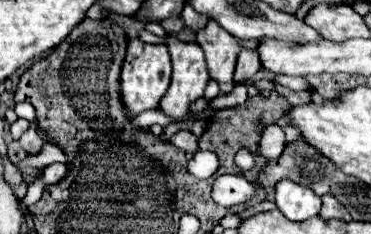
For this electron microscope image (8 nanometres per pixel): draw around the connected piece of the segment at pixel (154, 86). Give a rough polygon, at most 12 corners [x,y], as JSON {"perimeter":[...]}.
{"perimeter":[[129,39],[121,99],[135,117],[171,81],[167,45]]}

